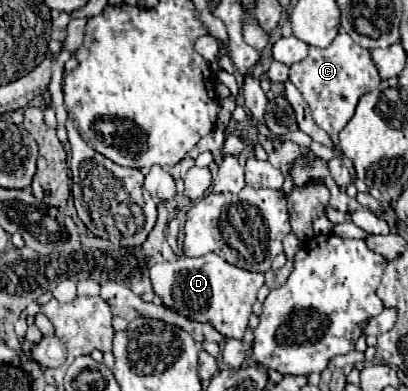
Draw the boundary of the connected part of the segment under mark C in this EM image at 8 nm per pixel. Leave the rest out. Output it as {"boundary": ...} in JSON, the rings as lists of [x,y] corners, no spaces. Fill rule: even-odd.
{"boundary":[[[340,29],[336,39],[326,49],[310,47],[308,57],[290,67],[290,81],[300,89],[316,125],[322,127],[334,143],[338,143],[336,135],[352,119],[358,99],[364,93],[374,91],[382,79],[376,71],[376,65],[372,63],[370,51],[356,45],[352,37],[344,29]]]}

